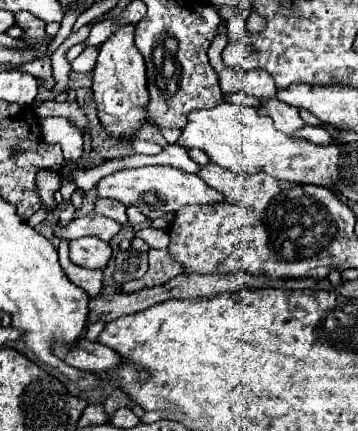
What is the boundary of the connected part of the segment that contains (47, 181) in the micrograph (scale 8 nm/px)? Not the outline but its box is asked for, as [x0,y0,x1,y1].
[38,171,60,211]

